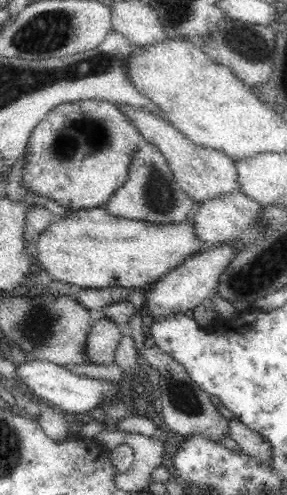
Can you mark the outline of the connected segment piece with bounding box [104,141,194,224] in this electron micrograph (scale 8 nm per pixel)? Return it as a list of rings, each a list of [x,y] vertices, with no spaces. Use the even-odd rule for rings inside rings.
[[[143,141],[132,153],[127,170],[127,179],[106,201],[104,207],[114,216],[149,223],[181,223],[188,218],[188,211],[194,206],[185,192],[180,190],[169,163],[154,143]]]

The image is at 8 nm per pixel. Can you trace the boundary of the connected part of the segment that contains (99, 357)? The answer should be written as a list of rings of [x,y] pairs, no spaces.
[[[101,317],[93,322],[83,352],[85,364],[94,366],[114,364],[120,337],[120,328],[112,324],[111,320]]]

